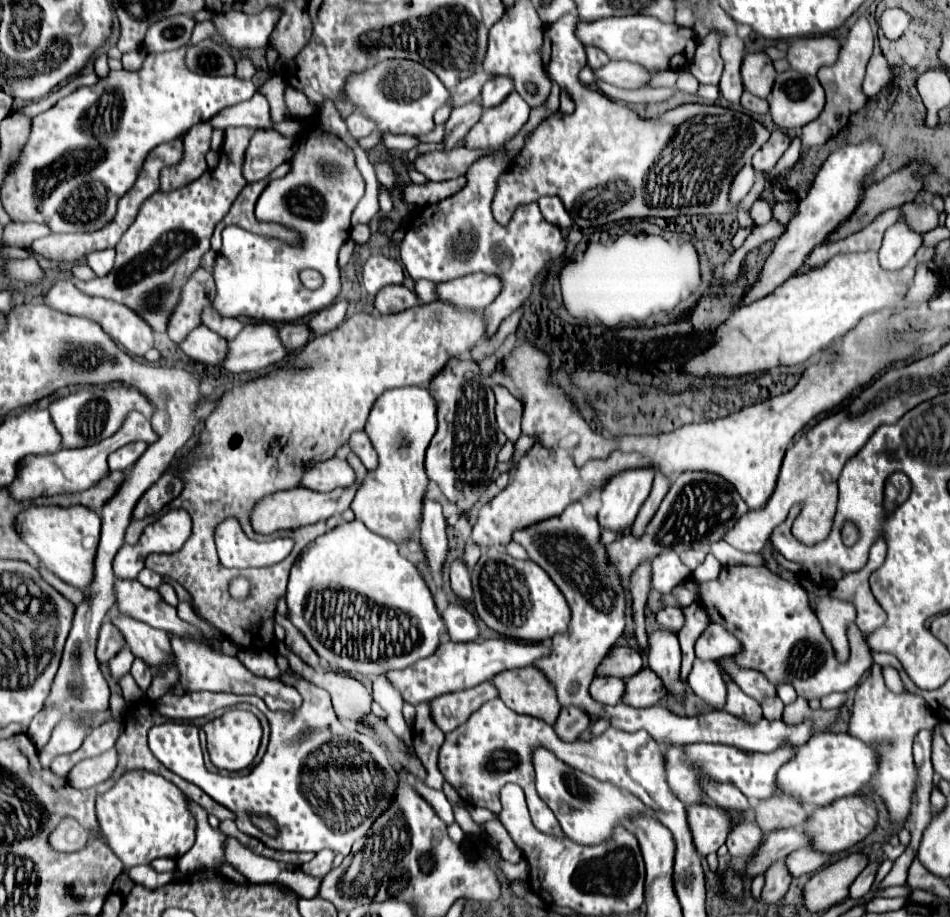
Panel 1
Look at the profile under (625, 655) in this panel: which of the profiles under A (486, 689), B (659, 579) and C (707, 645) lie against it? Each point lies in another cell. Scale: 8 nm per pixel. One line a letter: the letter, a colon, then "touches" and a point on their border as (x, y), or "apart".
A: apart
B: apart
C: apart

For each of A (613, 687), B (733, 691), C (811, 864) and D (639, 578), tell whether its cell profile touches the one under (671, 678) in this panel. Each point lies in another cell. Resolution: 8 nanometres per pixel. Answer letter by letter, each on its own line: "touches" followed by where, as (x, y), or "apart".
A: apart
B: apart
C: apart
D: touches (647, 640)

